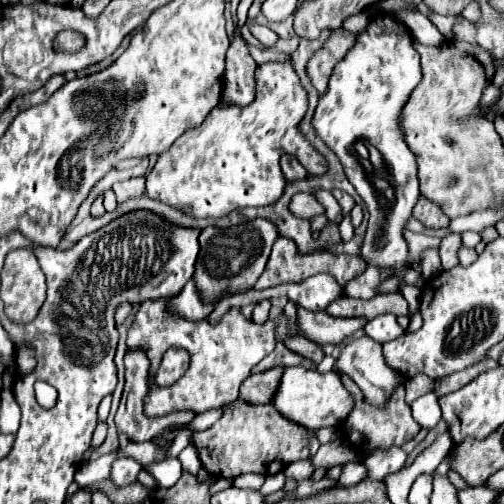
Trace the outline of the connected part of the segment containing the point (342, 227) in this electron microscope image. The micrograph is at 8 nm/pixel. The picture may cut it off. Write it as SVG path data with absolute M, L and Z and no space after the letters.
M347 214L343 218L342 222L338 225L338 229L342 241L348 242L353 238L355 229L351 223L351 218L349 214Z

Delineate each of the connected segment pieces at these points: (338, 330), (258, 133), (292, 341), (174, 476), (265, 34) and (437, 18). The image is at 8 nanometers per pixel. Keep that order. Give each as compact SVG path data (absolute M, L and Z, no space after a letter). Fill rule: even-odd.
M298 308L300 328L318 344L340 344L366 326L366 318L332 318L326 312L306 312Z
M292 60L260 64L256 68L256 84L258 84L256 100L250 106L242 108L234 104L218 104L200 126L186 130L180 138L174 140L174 144L166 152L158 156L154 168L146 176L146 194L150 198L162 200L164 204L170 204L194 218L218 218L246 206L274 204L286 188L286 178L280 168L282 154L296 156L298 162L312 176L320 176L328 172L326 158L314 150L314 146L298 128L308 108L308 94L300 84Z
M286 338L284 340L284 346L288 350L292 350L292 352L296 352L296 354L300 354L300 356L316 362L316 364L324 358L324 352L320 350L320 346L316 346L308 338Z
M172 456L158 460L158 462L152 462L152 464L146 464L146 466L142 466L142 470L152 474L152 478L156 480L156 488L174 486L182 474L182 466L180 466L178 458L172 458Z
M253 25L250 31L266 47L274 45L279 39L275 32L265 26Z
M432 13L432 15L429 17L429 19L446 37L447 40L453 39L452 27L460 18L462 18L461 15L445 17L436 13Z

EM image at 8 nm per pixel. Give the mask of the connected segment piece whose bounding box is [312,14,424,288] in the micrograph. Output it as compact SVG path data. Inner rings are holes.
M390 14L376 16L370 22L368 30L358 34L358 44L334 68L328 92L320 98L312 124L316 128L316 134L336 152L350 184L368 206L370 222L360 256L368 264L398 268L396 276L402 276L404 284L422 288L422 276L418 276L414 268L406 268L408 246L402 236L404 224L412 214L420 192L416 178L416 160L402 140L398 120L410 92L418 86L422 72L418 52L412 48L412 40L404 32L406 26L394 20ZM372 148L380 152L384 162L384 178L394 190L394 202L386 206L380 202L380 192L376 188L376 172L370 162Z

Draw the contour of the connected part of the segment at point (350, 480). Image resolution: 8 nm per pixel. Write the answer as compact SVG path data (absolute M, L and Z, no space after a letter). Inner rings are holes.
M346 462L338 484L344 486L344 488L354 486L354 484L360 484L366 476L368 476L368 468L366 468L364 462Z

